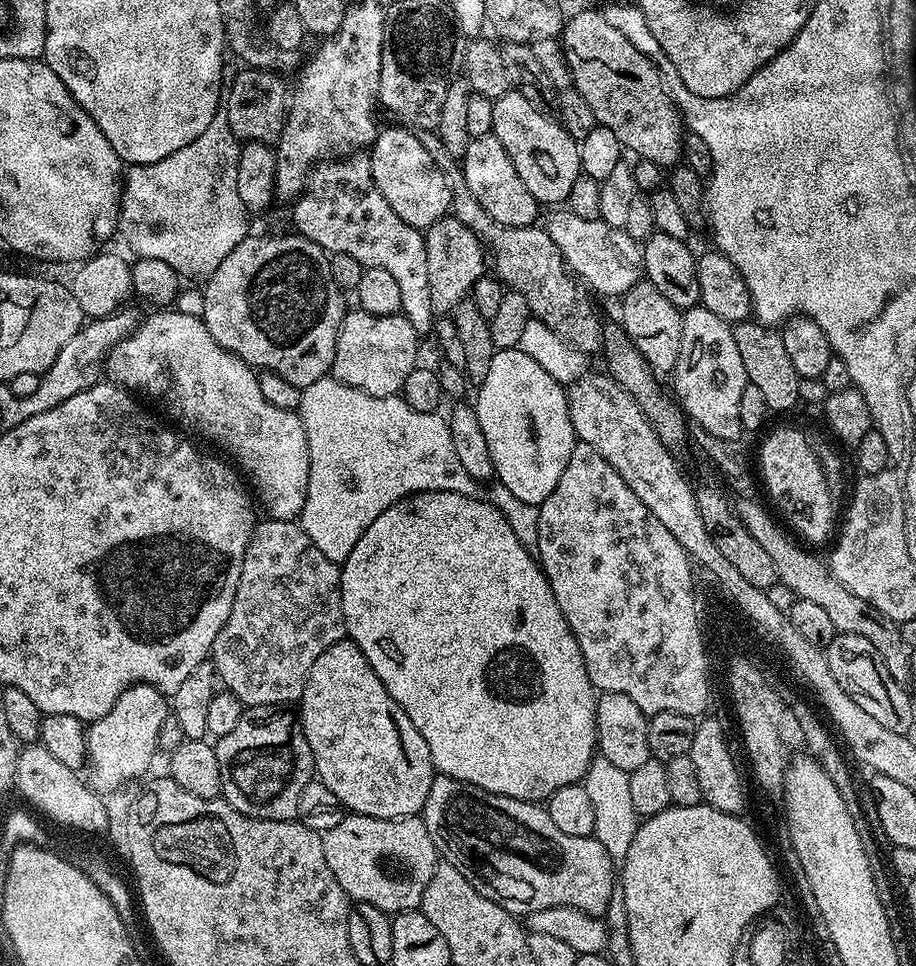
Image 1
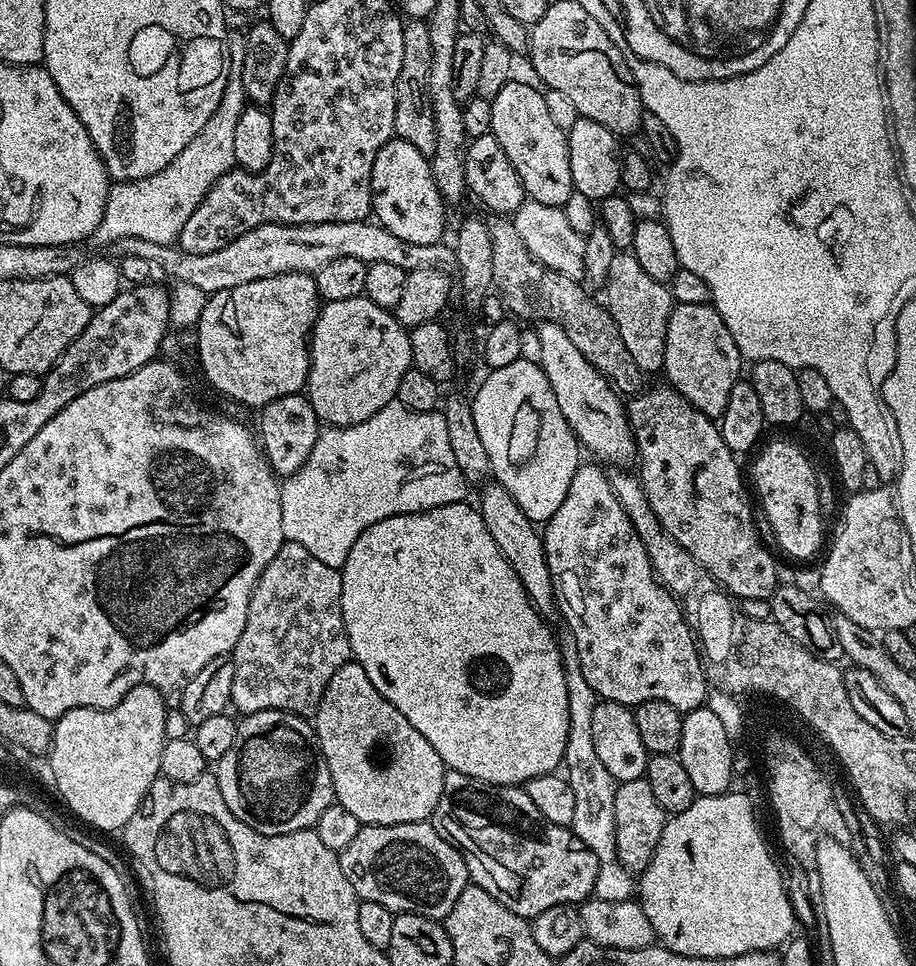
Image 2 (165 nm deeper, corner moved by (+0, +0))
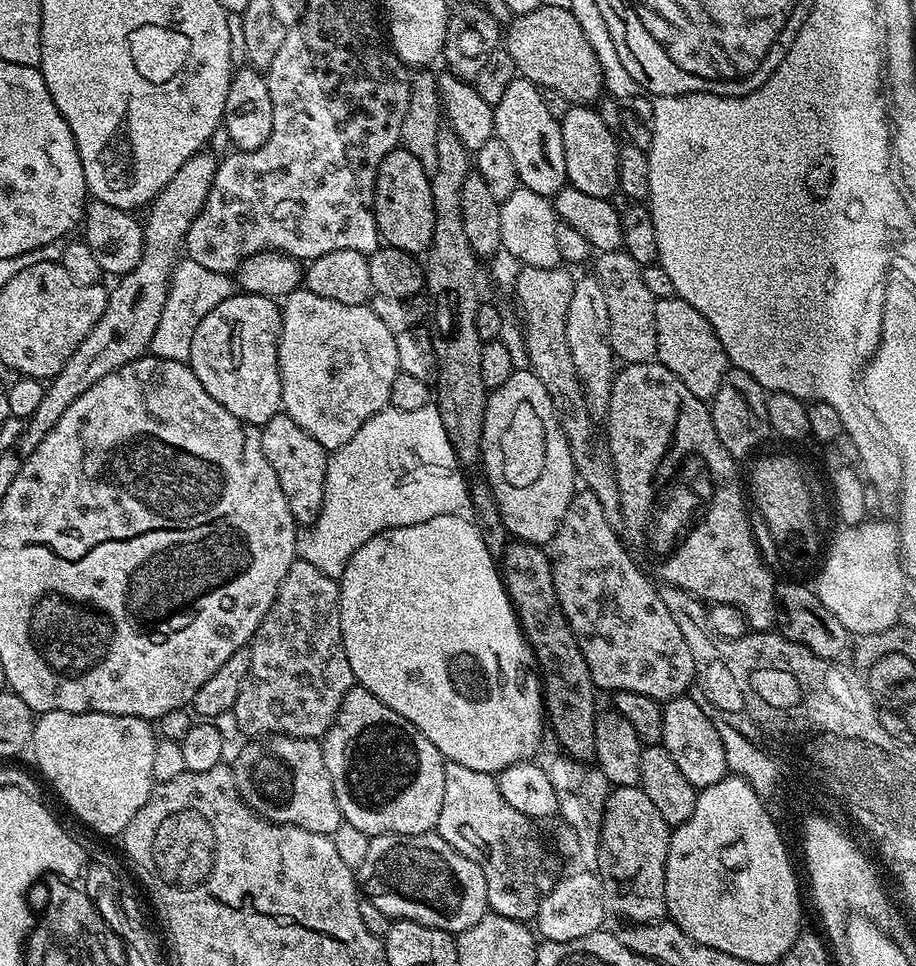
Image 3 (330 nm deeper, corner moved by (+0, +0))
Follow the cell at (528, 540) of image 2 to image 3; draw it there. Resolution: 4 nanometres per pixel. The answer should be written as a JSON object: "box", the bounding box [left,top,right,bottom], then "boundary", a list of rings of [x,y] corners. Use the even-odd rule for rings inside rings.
{"box":[502,542,598,761],"boundary":[[[509,542],[502,557],[502,575],[508,597],[516,607],[516,617],[524,629],[524,636],[536,654],[536,663],[542,673],[546,720],[550,732],[556,735],[563,751],[580,761],[591,761],[596,755],[594,726],[598,715],[597,689],[592,675],[582,658],[582,650],[568,625],[566,614],[554,590],[554,574],[549,553],[541,545],[527,542]]]}

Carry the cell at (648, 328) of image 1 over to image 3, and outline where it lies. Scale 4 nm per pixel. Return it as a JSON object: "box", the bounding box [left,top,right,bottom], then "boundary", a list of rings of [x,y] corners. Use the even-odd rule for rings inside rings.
{"box":[594,251,658,364],"boundary":[[[628,251],[601,252],[595,257],[594,275],[605,290],[609,311],[609,342],[624,364],[646,364],[657,359],[658,334],[655,308],[657,298],[644,281],[644,268]]]}

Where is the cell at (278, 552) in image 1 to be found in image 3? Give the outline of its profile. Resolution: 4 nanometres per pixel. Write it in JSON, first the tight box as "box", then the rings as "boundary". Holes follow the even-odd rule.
{"box":[231,558,353,740],"boundary":[[[297,558],[290,570],[286,570],[286,578],[282,578],[282,586],[270,610],[252,635],[250,670],[231,711],[237,719],[239,731],[248,738],[293,736],[299,740],[320,740],[330,730],[342,706],[342,698],[353,686],[350,658],[346,658],[342,638],[339,583],[322,574],[318,566],[310,566],[310,562]]]}

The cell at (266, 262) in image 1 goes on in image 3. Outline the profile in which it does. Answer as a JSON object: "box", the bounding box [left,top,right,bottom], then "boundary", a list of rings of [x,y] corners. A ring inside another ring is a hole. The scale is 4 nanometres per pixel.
{"box":[187,294,282,426],"boundary":[[[233,294],[214,306],[194,333],[187,363],[214,398],[234,418],[262,426],[281,411],[280,314],[282,308],[271,296]]]}

